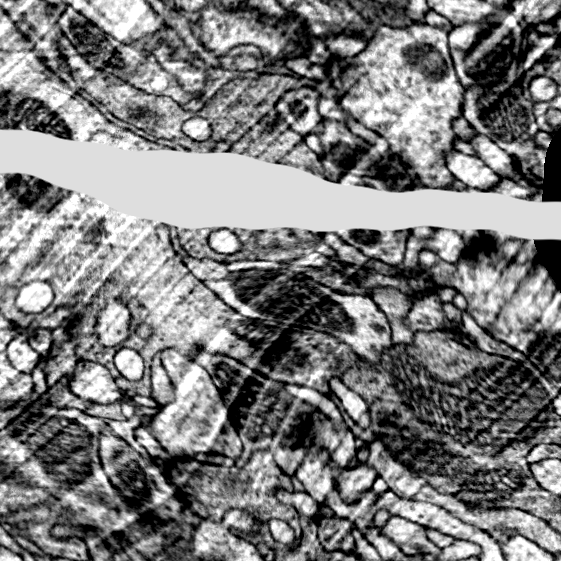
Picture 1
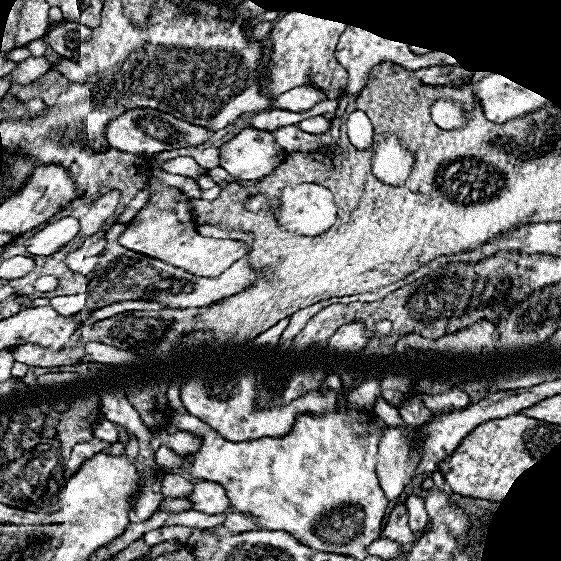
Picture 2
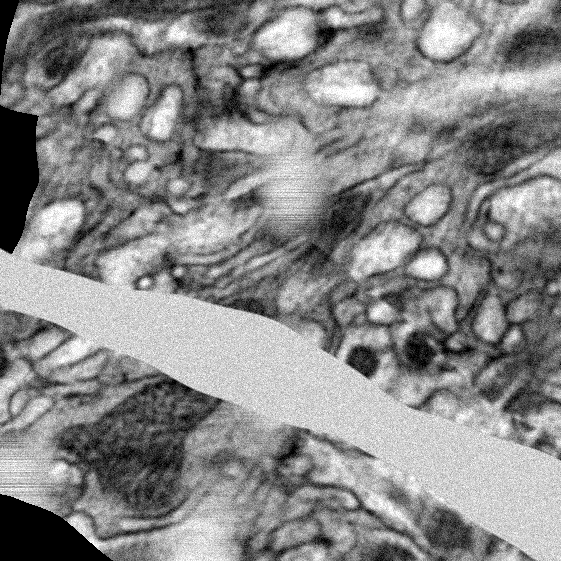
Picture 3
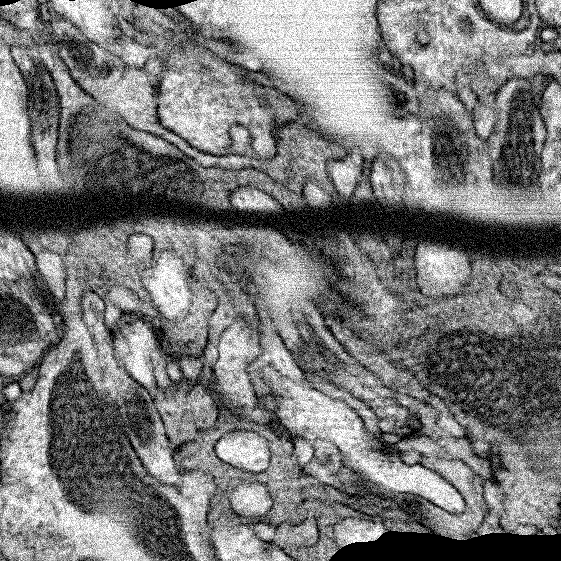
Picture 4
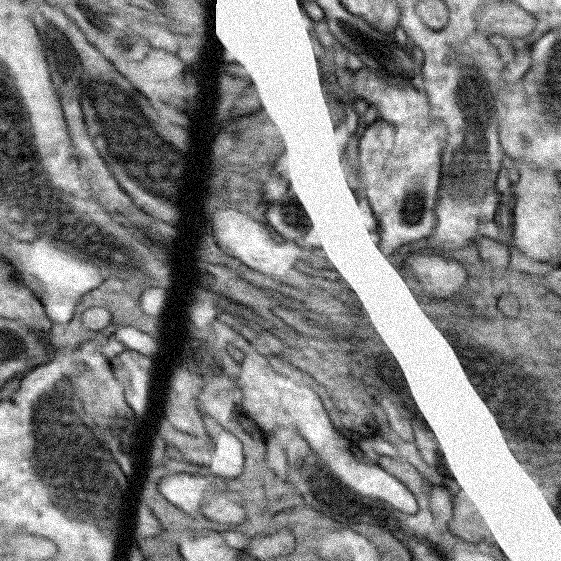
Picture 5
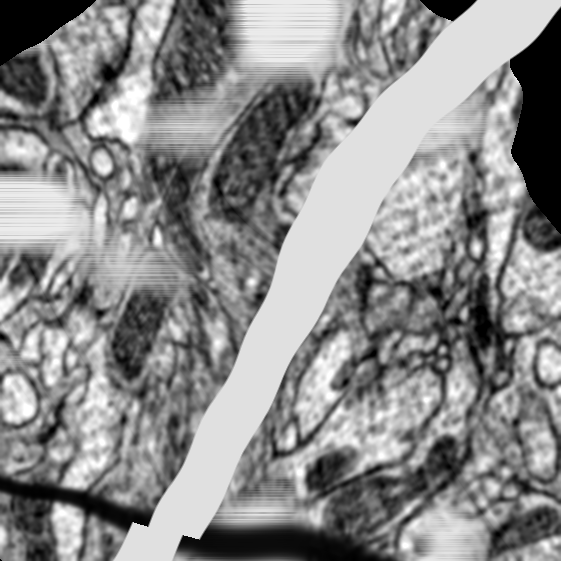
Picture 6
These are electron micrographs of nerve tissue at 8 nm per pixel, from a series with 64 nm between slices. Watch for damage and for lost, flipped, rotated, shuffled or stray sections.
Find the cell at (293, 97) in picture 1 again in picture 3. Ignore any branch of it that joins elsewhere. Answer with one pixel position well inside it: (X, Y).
(441, 305)

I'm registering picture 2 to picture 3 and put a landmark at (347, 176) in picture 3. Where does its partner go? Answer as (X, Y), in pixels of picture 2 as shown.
(263, 318)

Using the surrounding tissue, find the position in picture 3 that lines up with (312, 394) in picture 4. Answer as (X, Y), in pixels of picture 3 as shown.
(251, 222)

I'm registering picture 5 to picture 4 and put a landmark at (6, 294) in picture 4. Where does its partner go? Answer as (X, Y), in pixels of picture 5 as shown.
(2, 327)

